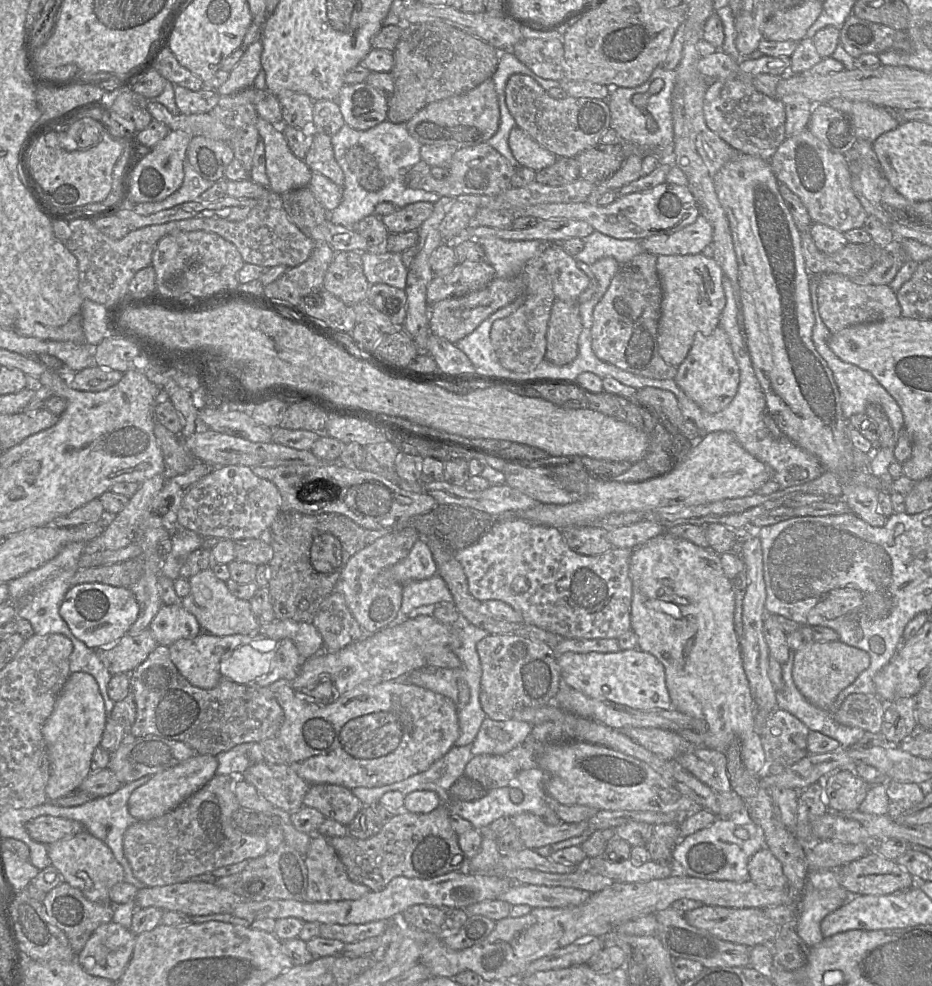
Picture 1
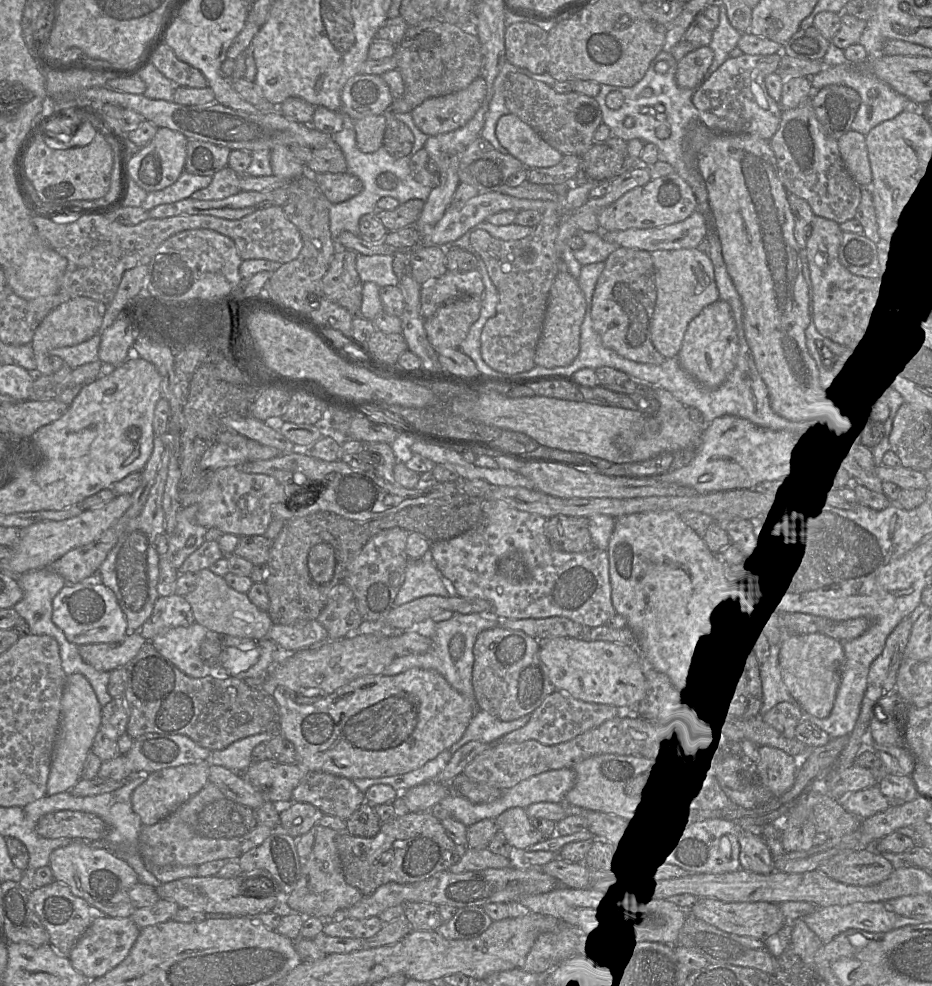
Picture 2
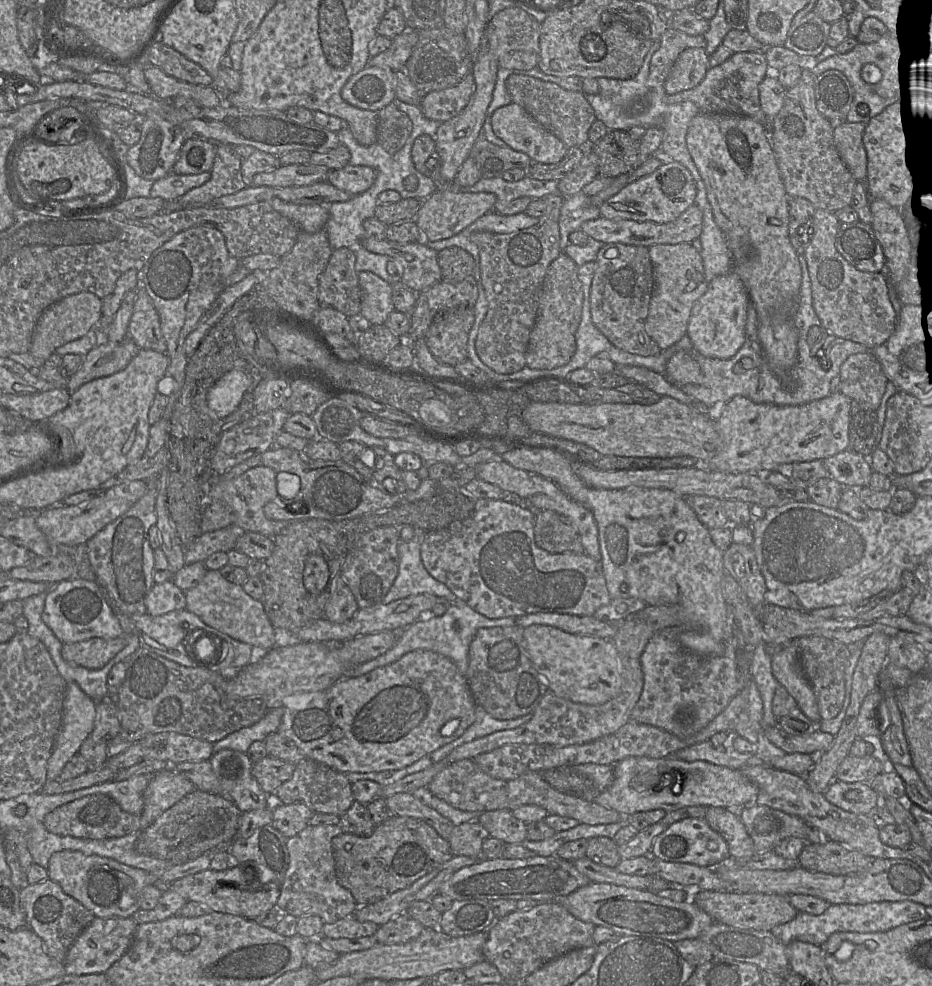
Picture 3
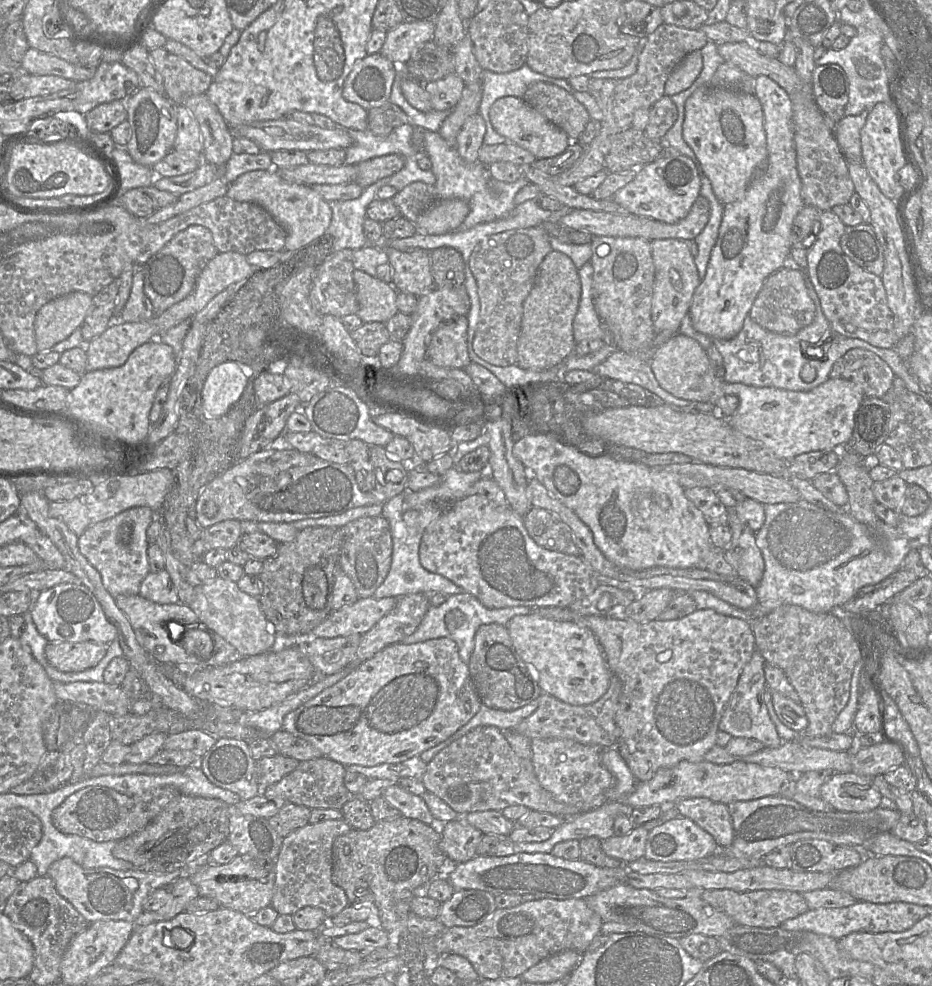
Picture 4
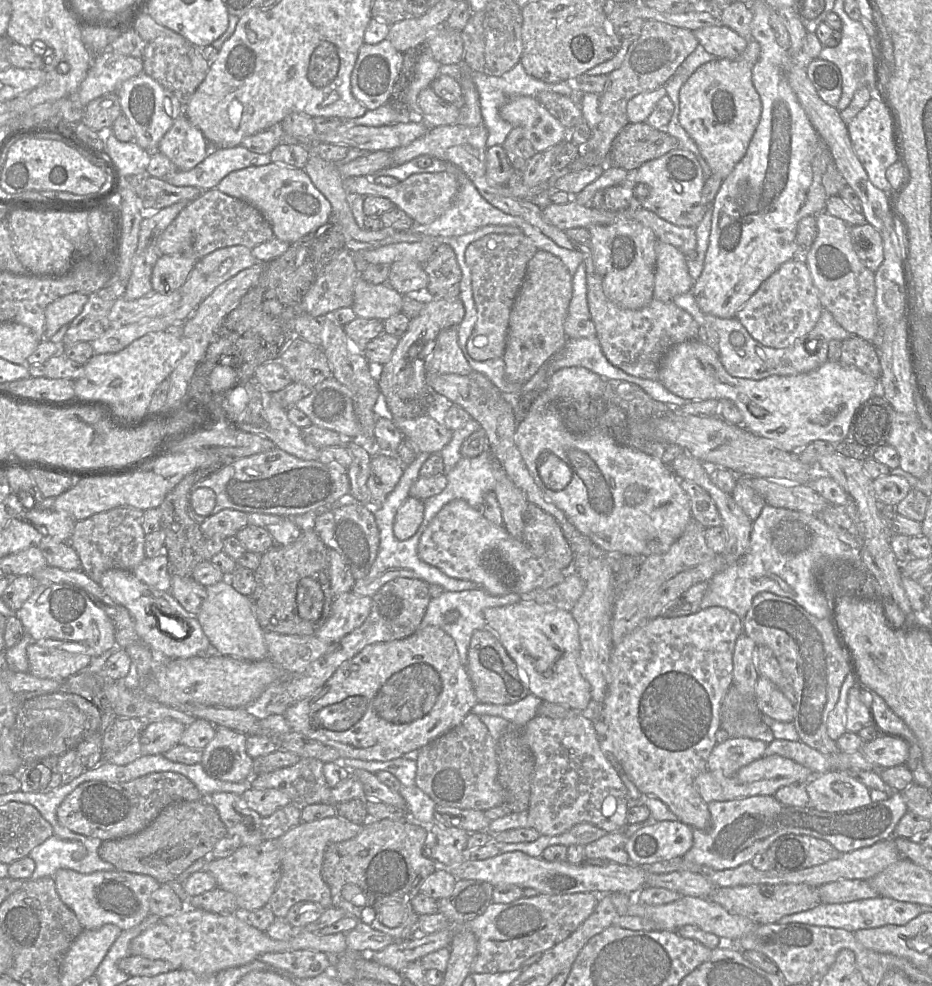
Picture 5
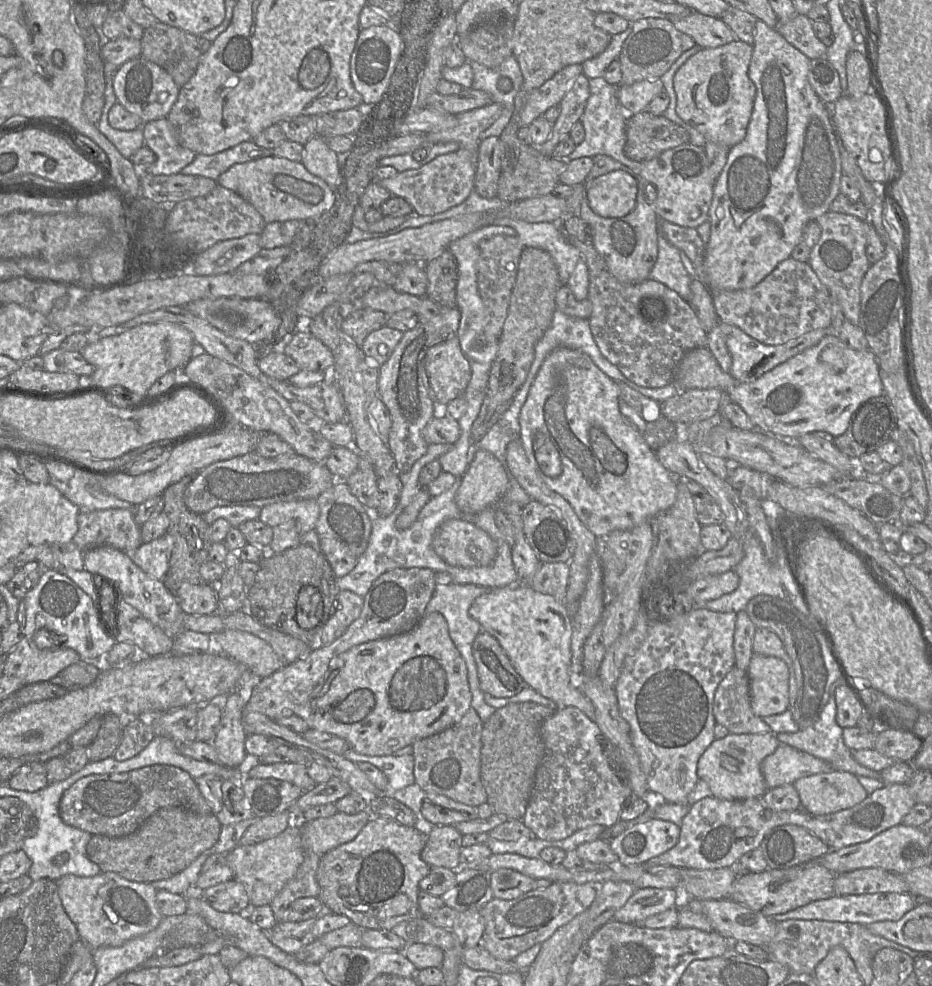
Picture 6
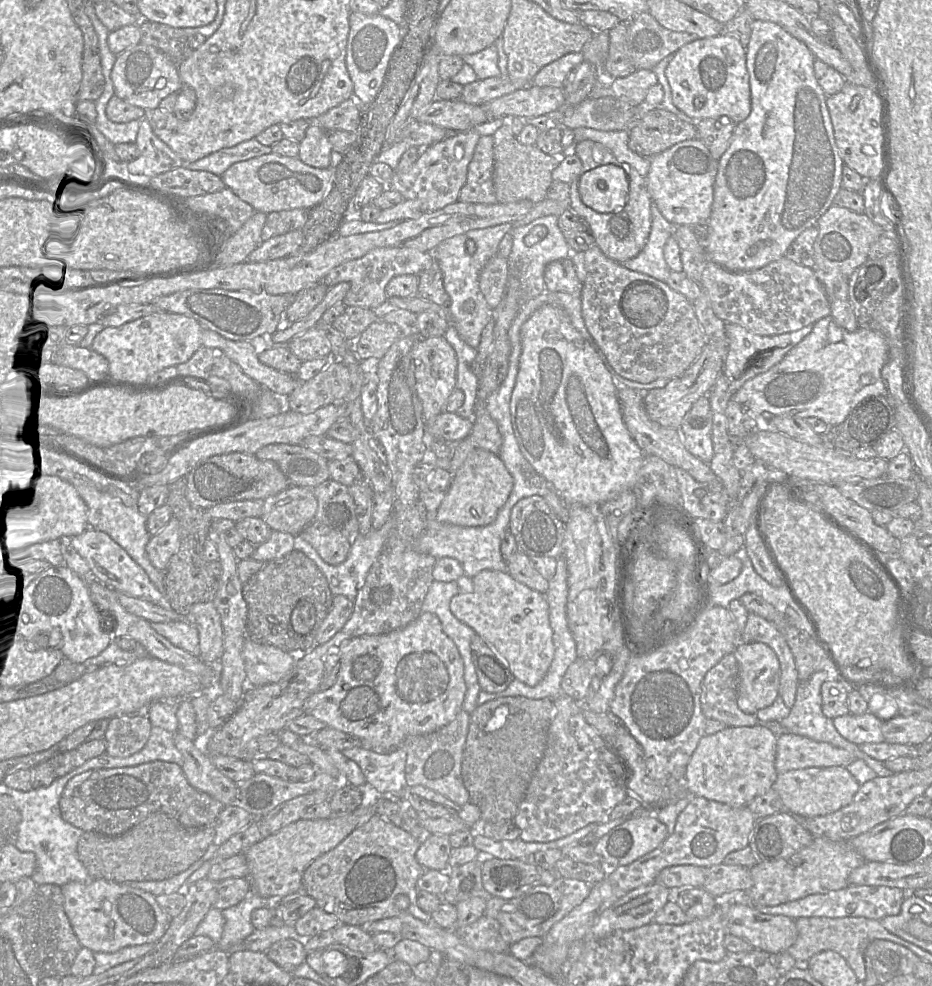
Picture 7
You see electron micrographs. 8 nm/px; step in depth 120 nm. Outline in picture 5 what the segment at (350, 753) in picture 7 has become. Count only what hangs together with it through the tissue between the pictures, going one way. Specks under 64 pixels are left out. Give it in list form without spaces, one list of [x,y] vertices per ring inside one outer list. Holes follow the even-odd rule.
[[[403,757],[390,761],[365,761],[353,758],[339,758],[338,765],[344,768],[361,768],[371,773],[387,771],[393,774],[405,787],[416,785],[417,762]]]

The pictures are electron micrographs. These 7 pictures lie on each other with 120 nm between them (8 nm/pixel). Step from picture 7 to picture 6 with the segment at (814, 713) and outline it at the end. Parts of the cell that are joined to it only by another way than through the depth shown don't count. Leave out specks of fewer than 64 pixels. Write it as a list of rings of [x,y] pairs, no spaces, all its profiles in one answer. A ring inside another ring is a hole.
[[[840,677],[836,680],[830,688],[830,697],[823,708],[818,720],[810,727],[805,729],[800,729],[794,733],[778,733],[776,734],[779,742],[781,744],[787,744],[804,752],[807,752],[817,758],[827,761],[832,765],[835,770],[846,771],[852,773],[856,776],[866,776],[875,779],[881,779],[881,773],[871,770],[861,764],[859,764],[852,755],[852,750],[850,750],[844,743],[841,728],[836,722],[837,707],[835,703],[835,690],[837,687],[846,685],[847,680]]]

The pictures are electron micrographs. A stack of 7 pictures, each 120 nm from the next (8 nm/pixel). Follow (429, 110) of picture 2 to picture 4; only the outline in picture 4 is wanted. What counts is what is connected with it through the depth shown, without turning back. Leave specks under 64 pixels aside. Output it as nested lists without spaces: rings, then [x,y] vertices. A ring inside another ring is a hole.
[[[451,73],[444,78],[424,84],[429,94],[432,110],[444,111],[453,109],[459,102],[465,87],[463,80]]]

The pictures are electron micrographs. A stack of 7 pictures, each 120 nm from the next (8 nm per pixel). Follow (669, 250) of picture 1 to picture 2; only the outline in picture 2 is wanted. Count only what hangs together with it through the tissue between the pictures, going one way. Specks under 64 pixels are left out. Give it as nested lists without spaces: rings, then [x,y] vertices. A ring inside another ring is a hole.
[[[695,210],[688,218],[685,220],[663,227],[638,229],[631,228],[623,231],[611,231],[603,232],[598,230],[602,237],[608,241],[616,243],[619,246],[629,248],[629,249],[639,249],[645,250],[650,253],[658,250],[680,250],[680,249],[694,249],[706,239],[709,232],[709,224],[707,223],[704,216]]]

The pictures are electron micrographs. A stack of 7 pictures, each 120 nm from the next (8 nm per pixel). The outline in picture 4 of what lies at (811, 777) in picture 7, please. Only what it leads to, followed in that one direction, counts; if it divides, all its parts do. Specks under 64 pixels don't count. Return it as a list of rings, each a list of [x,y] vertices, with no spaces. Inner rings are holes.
[[[854,772],[832,773],[820,788],[819,796],[837,810],[846,812],[868,812],[881,806],[881,793],[875,788],[872,778]]]

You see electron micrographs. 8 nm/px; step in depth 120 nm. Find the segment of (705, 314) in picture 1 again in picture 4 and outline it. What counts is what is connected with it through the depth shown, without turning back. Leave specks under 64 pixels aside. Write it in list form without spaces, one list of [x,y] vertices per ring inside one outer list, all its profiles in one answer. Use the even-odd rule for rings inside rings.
[[[679,239],[651,241],[654,263],[654,286],[652,292],[651,320],[656,333],[664,331],[679,333],[682,319],[689,313],[694,292],[700,284],[697,267],[687,243]]]

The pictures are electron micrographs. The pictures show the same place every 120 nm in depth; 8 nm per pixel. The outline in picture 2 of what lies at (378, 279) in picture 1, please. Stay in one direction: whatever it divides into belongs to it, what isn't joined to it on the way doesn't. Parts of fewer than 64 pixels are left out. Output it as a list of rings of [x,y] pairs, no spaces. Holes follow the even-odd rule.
[[[356,255],[357,273],[363,283],[373,282],[379,287],[396,286],[399,278],[393,271],[393,255]]]

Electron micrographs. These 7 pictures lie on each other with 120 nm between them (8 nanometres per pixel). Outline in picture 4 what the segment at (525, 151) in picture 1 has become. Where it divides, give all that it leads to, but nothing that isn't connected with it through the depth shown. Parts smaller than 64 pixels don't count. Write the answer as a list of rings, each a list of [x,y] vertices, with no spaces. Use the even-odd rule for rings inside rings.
[[[505,96],[491,106],[489,119],[494,130],[508,141],[528,150],[536,159],[551,158],[561,154],[569,144],[567,133],[528,105],[523,98]]]

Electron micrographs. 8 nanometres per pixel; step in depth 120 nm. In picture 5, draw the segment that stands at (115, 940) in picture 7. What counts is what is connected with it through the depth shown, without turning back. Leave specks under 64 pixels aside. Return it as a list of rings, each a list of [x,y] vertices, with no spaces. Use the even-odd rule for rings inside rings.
[[[59,869],[54,881],[61,900],[74,912],[85,930],[113,924],[126,931],[139,925],[150,914],[151,895],[161,886],[149,875],[119,870],[81,874],[71,869]]]

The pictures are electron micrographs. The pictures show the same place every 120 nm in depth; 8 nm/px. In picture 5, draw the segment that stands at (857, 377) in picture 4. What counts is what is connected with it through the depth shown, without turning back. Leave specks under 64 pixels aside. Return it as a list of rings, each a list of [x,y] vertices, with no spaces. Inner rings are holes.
[[[859,336],[842,341],[840,362],[843,365],[854,366],[862,372],[880,379],[881,364],[877,349],[872,343]]]

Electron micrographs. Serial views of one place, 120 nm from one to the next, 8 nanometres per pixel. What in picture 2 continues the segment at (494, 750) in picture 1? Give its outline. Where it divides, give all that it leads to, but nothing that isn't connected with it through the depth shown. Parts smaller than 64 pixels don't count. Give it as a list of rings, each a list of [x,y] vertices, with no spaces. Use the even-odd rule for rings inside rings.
[[[478,709],[461,739],[448,750],[455,753],[470,741],[496,744],[504,735],[522,728],[531,718],[531,714],[513,721],[502,721],[484,710]]]

